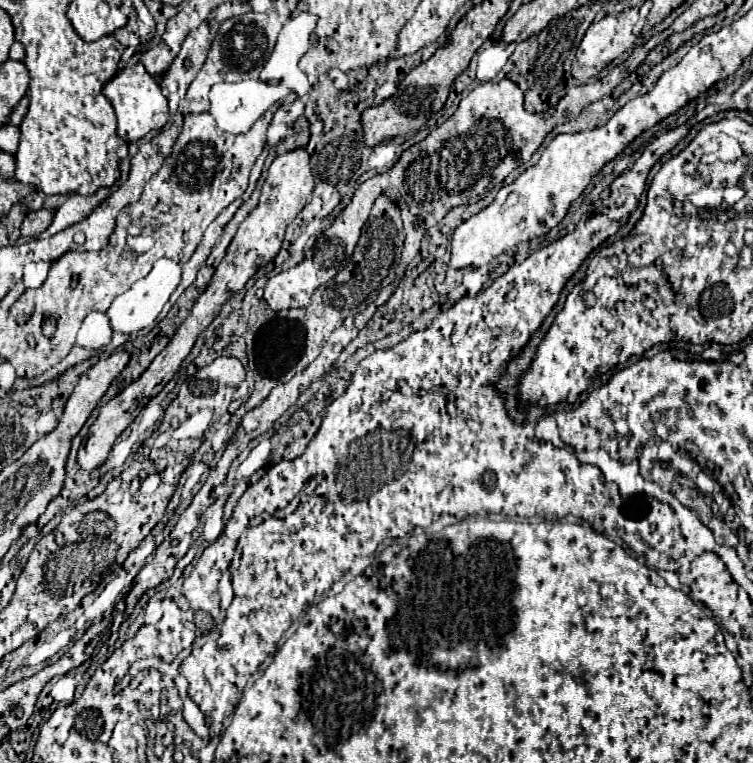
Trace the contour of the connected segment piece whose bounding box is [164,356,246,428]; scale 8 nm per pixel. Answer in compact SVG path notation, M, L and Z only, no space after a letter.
M216 358L212 364L204 366L202 370L198 370L192 378L188 378L182 386L178 396L172 400L172 404L166 408L166 418L164 424L168 424L168 428L172 428L172 424L180 424L184 422L190 414L194 414L200 408L210 408L214 414L224 414L232 402L232 394L234 390L240 386L240 382L244 380L246 372L240 360L236 358Z

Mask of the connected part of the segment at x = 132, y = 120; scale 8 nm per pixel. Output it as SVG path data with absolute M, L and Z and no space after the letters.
M140 62L120 70L112 80L108 80L102 94L112 102L118 118L118 136L126 142L136 142L144 138L148 132L160 130L170 118L168 100L162 96L158 82L144 70Z

